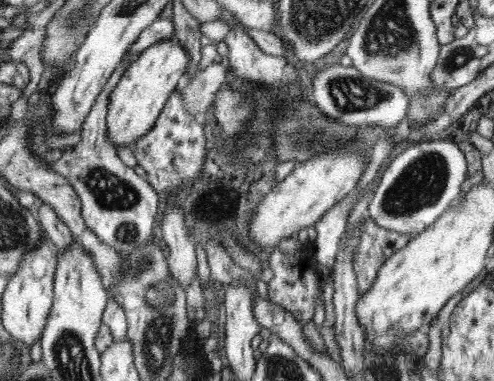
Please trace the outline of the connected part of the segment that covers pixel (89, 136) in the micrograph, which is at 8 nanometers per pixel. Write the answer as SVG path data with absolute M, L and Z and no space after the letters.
M127 50L127 57L123 58L123 64L110 76L101 95L95 101L90 114L82 125L81 140L72 150L64 152L53 163L53 171L62 175L71 184L82 202L82 216L91 233L99 238L101 243L113 247L121 254L128 254L141 248L143 242L151 236L153 224L159 212L159 196L151 186L139 178L134 168L128 168L119 159L115 144L110 139L106 125L106 116L109 112L110 93L117 86L123 74L130 68L134 61L132 54Z

